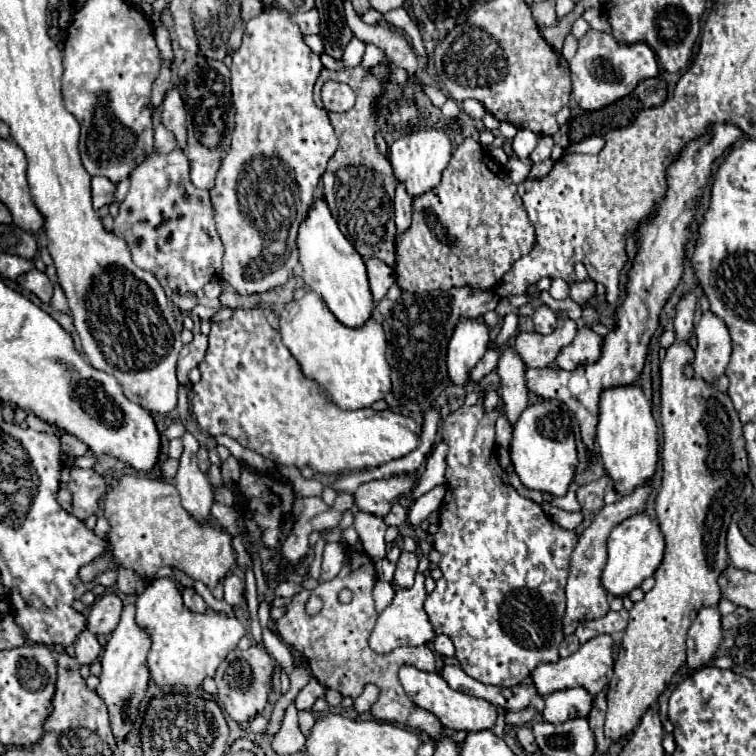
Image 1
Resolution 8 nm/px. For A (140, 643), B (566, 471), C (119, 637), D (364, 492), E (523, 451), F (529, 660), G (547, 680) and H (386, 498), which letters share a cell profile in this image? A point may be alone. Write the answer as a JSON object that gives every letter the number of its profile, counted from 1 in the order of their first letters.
{"A":1,"B":2,"C":1,"D":3,"E":2,"F":4,"G":5,"H":3}

